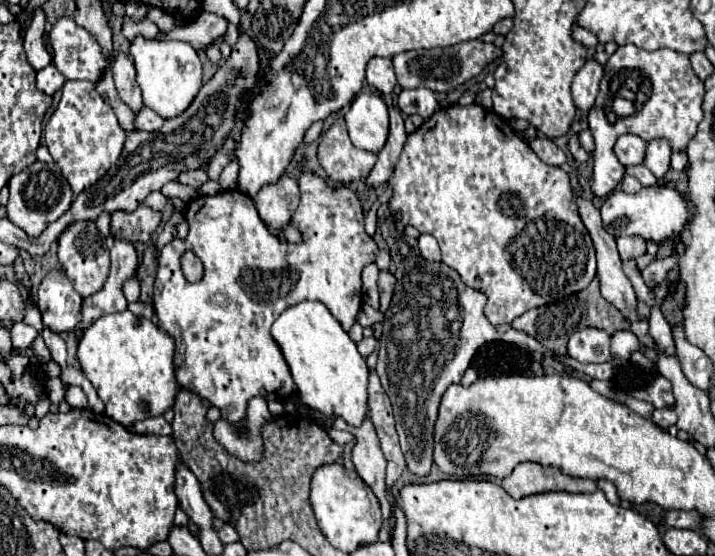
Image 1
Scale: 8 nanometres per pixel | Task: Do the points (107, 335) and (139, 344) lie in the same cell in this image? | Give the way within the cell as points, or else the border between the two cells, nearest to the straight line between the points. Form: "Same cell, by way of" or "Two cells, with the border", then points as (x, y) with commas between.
Same cell, by way of (121, 336)

